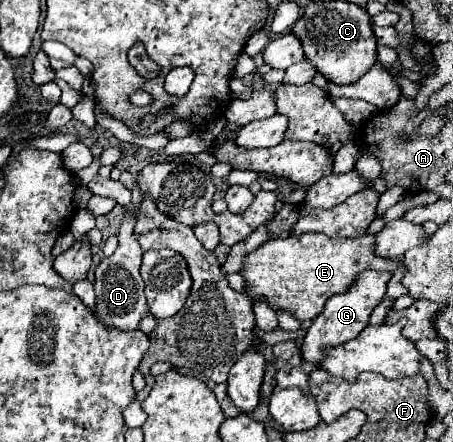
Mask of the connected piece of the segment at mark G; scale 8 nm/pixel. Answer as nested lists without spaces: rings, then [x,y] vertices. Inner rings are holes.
[[[361,271],[357,275],[357,285],[351,285],[347,293],[341,293],[331,296],[326,304],[325,311],[319,313],[313,319],[313,325],[307,329],[307,335],[303,339],[303,361],[307,363],[315,363],[319,365],[319,361],[323,359],[323,349],[325,347],[335,347],[341,345],[349,339],[355,339],[367,325],[369,325],[369,317],[373,313],[373,309],[383,301],[385,291],[387,291],[387,283],[391,279],[389,271]]]

